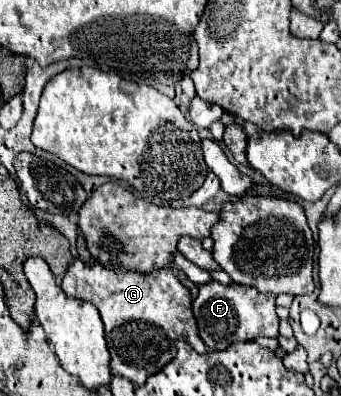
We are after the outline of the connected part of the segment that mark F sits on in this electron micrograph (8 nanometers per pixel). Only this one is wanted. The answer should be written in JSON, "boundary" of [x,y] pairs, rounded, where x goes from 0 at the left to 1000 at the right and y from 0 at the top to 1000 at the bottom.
{"boundary":[[[613,712],[584,722],[584,747],[566,758],[566,793],[584,823],[584,848],[613,884],[660,884],[683,864],[724,864],[754,848],[818,843],[818,803],[806,793],[806,742],[754,737],[742,722]]]}

